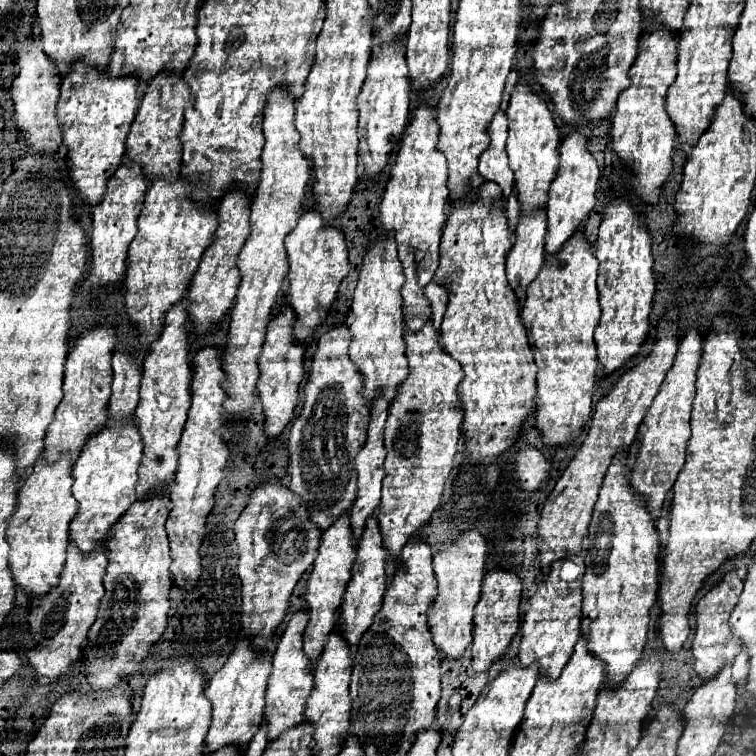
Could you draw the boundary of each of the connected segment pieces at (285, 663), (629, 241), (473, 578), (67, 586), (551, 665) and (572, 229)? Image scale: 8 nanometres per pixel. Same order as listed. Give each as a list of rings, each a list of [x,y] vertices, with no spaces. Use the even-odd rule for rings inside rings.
[[[298,610],[292,616],[284,636],[280,638],[276,652],[272,654],[272,674],[268,678],[266,708],[264,708],[264,718],[268,722],[268,742],[276,740],[286,728],[302,724],[302,720],[304,720],[306,698],[310,696],[310,692],[314,688],[312,668],[310,668],[308,656],[302,650],[302,636],[304,636],[306,624],[308,624],[308,610]]]
[[[612,200],[610,206],[606,206],[594,254],[600,262],[598,292],[602,306],[602,318],[594,332],[594,342],[602,374],[608,376],[640,354],[640,346],[648,338],[652,298],[656,290],[650,236],[646,232],[644,218],[636,214],[626,200]]]
[[[468,530],[456,534],[458,540],[442,544],[440,552],[434,556],[434,574],[438,580],[438,594],[428,616],[428,626],[432,632],[432,642],[448,660],[460,660],[466,648],[472,644],[472,618],[474,606],[480,600],[480,588],[484,580],[486,566],[486,542],[478,530]]]
[[[70,542],[66,566],[60,576],[60,584],[54,590],[50,590],[50,594],[44,596],[36,608],[30,610],[28,624],[30,624],[30,634],[36,646],[28,650],[26,656],[28,656],[30,666],[36,672],[38,684],[56,682],[80,658],[80,650],[86,640],[86,632],[94,624],[100,598],[104,596],[102,578],[108,566],[106,552],[108,550],[104,548],[104,550],[94,550],[90,554],[82,554]]]
[[[586,550],[576,558],[565,558],[552,564],[550,572],[540,576],[540,584],[536,594],[528,600],[530,610],[524,616],[522,622],[522,642],[520,642],[520,652],[518,660],[522,666],[538,664],[538,672],[556,680],[562,672],[562,668],[568,664],[572,650],[580,638],[580,620],[582,620],[582,576],[586,567],[584,562]]]
[[[570,134],[560,144],[560,168],[550,186],[550,200],[546,206],[548,228],[546,228],[546,254],[560,252],[562,244],[572,238],[580,228],[584,228],[586,218],[596,206],[596,188],[600,178],[600,168],[594,156],[586,150],[586,138],[582,134]]]

